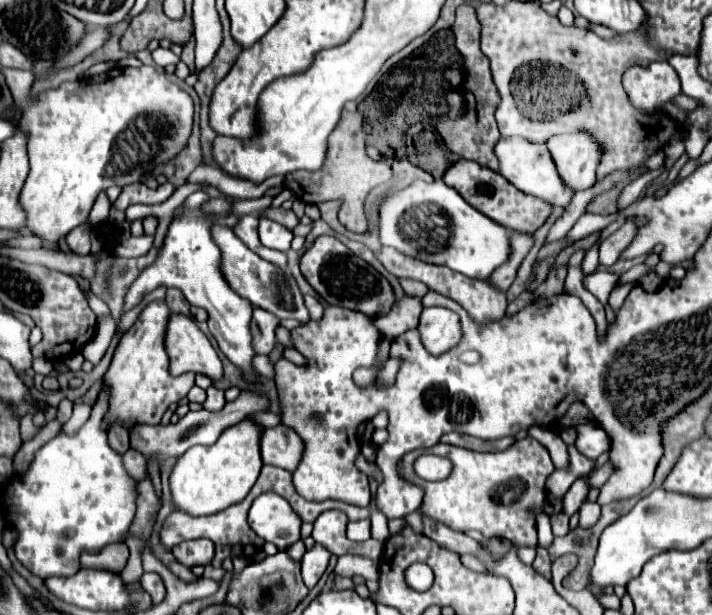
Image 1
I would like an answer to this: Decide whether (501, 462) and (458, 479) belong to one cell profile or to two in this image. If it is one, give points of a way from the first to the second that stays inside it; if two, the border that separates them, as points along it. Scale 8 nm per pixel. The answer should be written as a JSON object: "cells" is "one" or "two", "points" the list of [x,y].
{"cells":"one","points":[[481,478]]}

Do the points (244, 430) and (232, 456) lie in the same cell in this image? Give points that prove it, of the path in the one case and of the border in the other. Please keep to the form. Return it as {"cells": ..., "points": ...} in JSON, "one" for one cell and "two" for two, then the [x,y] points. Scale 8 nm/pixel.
{"cells":"one","points":[[232,454]]}

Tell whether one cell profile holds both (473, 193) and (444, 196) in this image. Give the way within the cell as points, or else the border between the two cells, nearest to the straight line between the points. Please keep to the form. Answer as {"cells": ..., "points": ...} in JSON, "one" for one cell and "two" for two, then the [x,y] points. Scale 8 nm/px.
{"cells":"two","points":[[443,180],[448,187],[458,191],[472,207],[475,207],[486,217],[490,217],[496,223],[507,227],[511,231]]}

